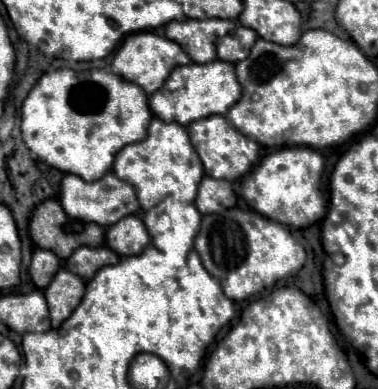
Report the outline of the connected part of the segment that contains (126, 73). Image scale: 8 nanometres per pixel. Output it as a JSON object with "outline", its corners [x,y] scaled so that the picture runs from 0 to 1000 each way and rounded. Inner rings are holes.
{"outline":[[[352,82],[352,87],[331,93],[325,113],[310,123],[299,165],[294,165],[294,185],[310,190],[310,195],[320,195],[325,206],[368,216],[384,231],[384,242],[399,247],[405,237],[415,237],[431,221],[437,201],[447,195],[447,185],[463,170],[500,165],[500,159],[505,159],[505,149],[458,103],[426,98],[426,93],[405,87],[405,82]]]}

